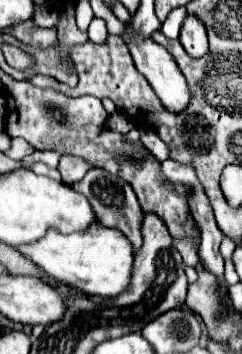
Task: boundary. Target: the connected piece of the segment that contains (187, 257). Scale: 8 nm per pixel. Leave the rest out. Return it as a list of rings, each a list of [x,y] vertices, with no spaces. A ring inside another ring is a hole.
[[[173,241],[173,245],[175,245],[175,247],[177,247],[177,251],[181,253],[181,257],[183,257],[185,265],[193,265],[193,267],[197,265],[199,258],[195,243],[191,243],[191,241]]]

